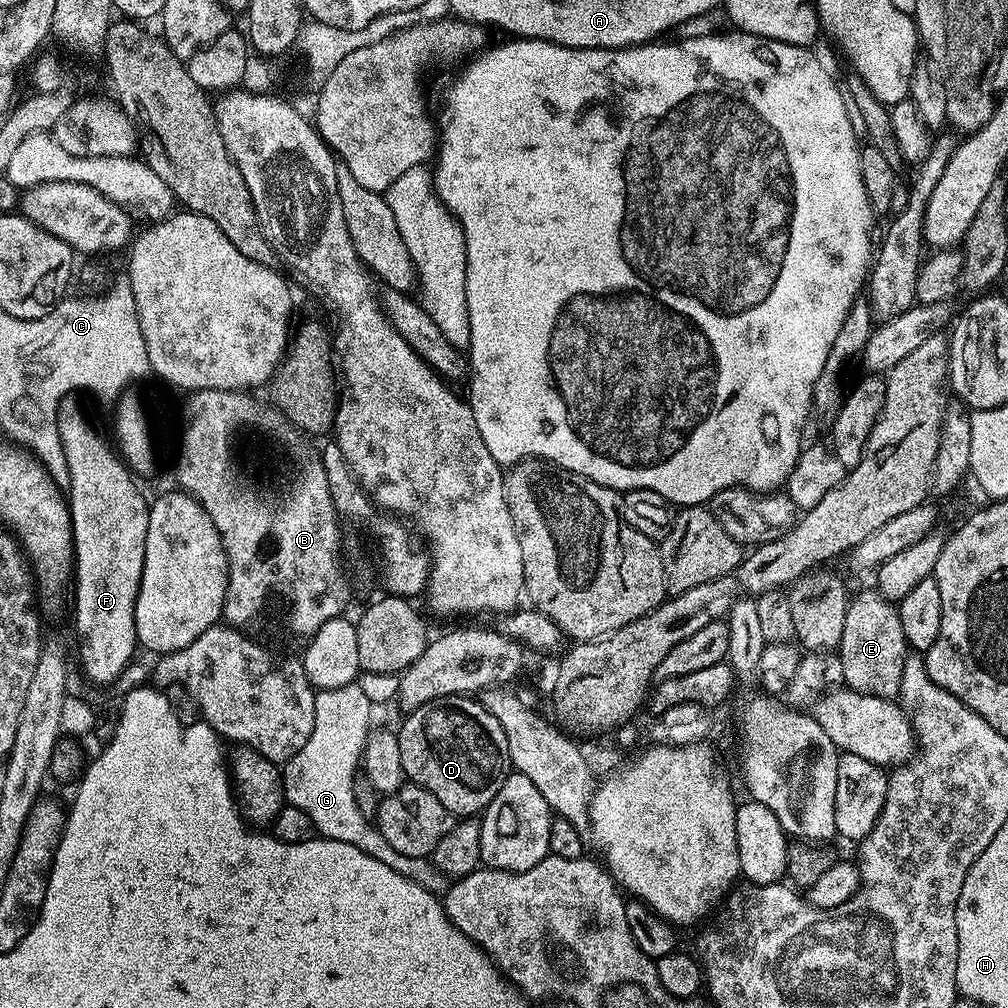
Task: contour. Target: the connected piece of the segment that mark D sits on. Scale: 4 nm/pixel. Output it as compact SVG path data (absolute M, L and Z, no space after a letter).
M461 694L434 698L407 713L403 719L404 725L398 728L397 742L405 777L434 794L434 798L438 798L438 802L442 802L453 817L472 818L483 813L494 794L502 790L502 782L510 771L506 734L497 718L483 708L479 699Z

